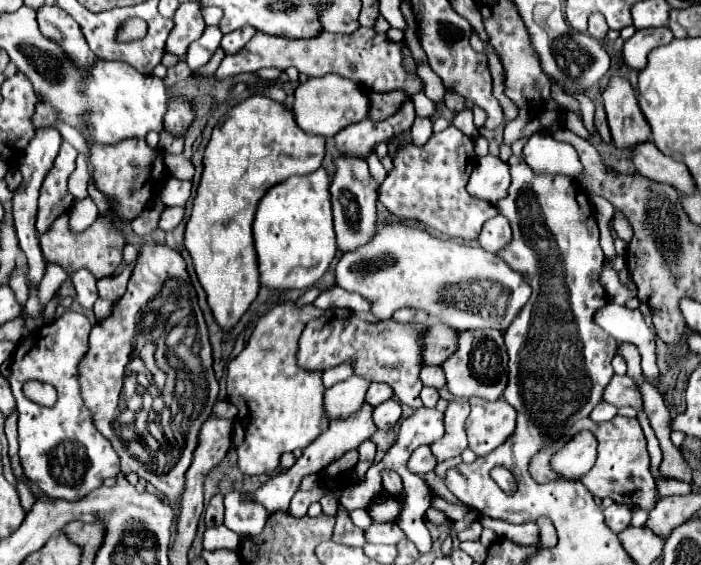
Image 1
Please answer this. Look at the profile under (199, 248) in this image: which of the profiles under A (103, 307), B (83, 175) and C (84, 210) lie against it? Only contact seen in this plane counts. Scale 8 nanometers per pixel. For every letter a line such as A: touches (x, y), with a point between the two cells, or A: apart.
A: apart
B: apart
C: apart

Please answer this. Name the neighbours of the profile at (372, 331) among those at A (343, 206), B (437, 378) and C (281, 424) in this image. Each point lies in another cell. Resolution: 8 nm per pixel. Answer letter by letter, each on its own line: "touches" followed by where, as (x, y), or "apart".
A: apart
B: touches (419, 376)
C: touches (298, 346)

